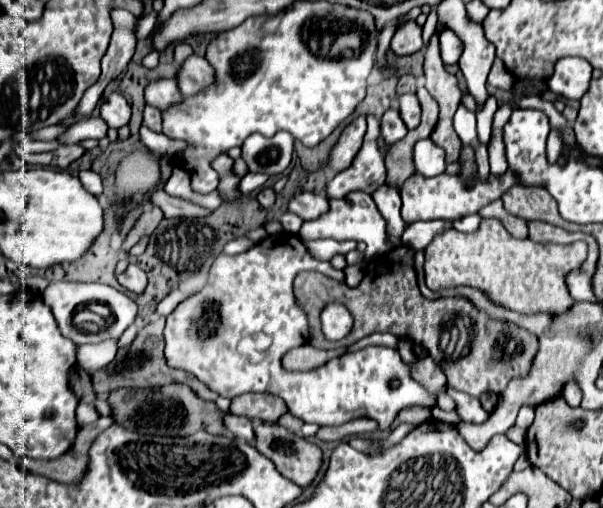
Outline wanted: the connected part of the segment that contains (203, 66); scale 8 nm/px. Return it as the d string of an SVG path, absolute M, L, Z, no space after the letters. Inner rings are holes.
M192 54L182 64L176 80L178 80L178 88L180 88L182 96L194 96L200 90L206 90L210 84L216 82L216 72L208 64L206 58Z

